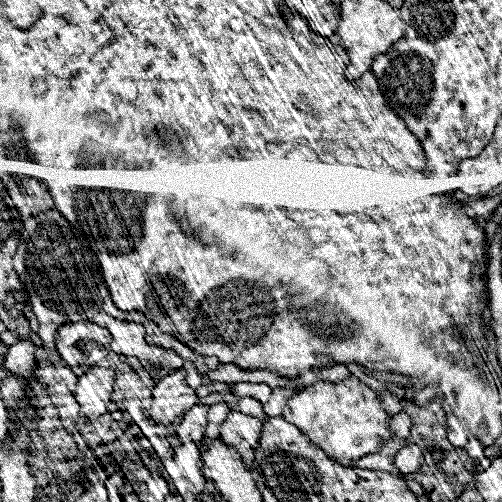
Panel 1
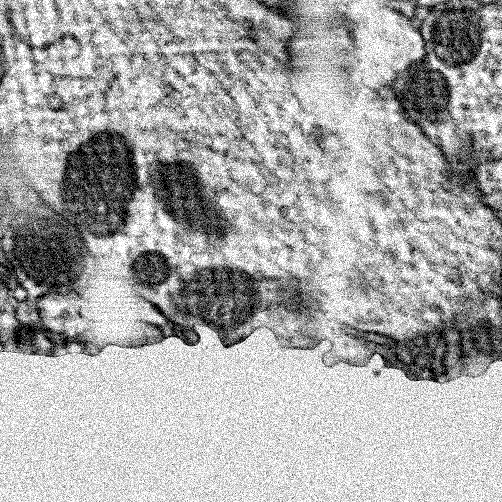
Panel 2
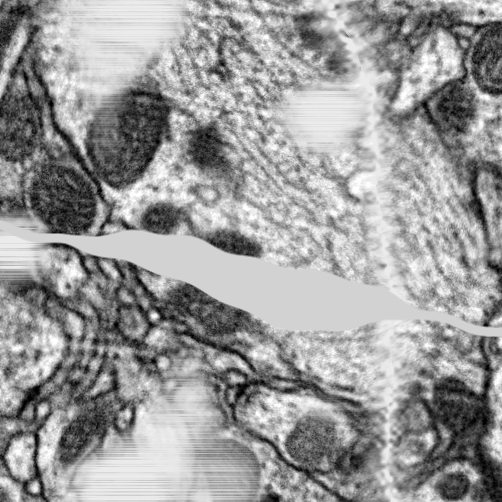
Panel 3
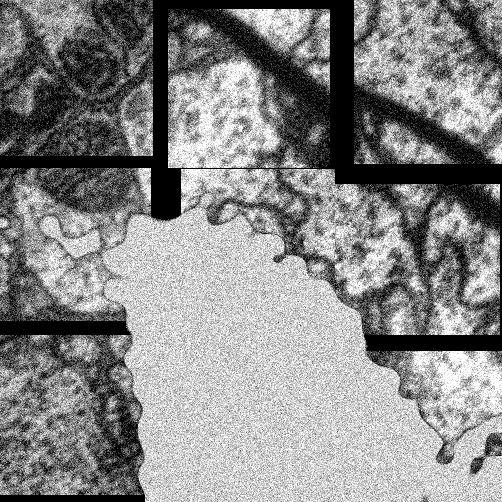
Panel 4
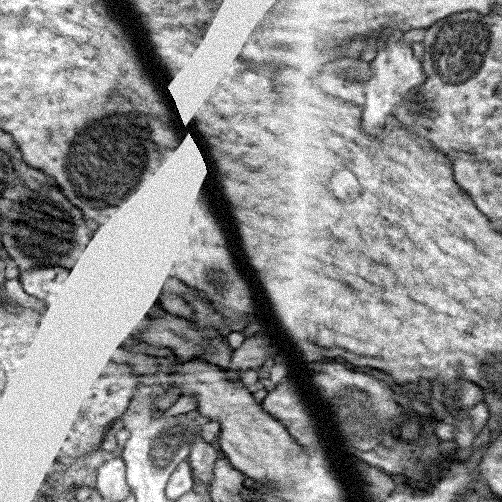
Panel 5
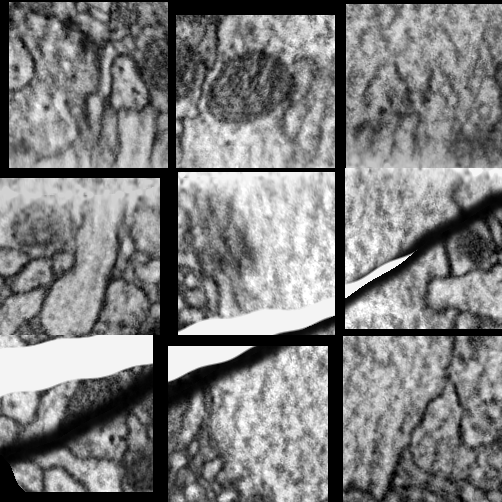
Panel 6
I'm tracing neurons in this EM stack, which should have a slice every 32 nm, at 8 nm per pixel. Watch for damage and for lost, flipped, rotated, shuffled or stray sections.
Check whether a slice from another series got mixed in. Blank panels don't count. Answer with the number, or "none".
4

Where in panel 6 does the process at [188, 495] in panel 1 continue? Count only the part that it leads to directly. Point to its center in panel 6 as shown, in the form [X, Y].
[19, 308]

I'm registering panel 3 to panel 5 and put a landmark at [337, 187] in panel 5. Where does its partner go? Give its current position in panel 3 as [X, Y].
[353, 186]

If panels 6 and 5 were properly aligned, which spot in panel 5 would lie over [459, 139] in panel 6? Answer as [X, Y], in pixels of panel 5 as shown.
[189, 29]

